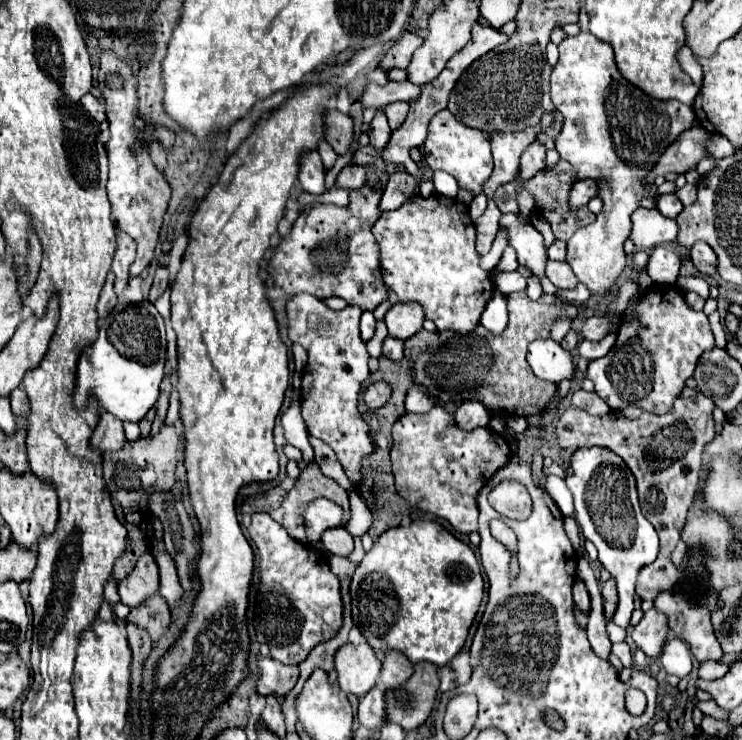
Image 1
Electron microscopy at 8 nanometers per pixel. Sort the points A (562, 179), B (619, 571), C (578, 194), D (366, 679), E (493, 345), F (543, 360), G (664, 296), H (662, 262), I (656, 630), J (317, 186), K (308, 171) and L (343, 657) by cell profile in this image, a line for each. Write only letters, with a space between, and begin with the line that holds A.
A
B
C
D L
E
F
G
H
I
J K

